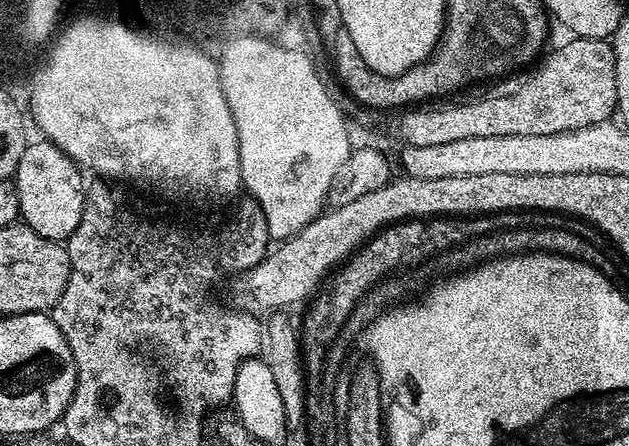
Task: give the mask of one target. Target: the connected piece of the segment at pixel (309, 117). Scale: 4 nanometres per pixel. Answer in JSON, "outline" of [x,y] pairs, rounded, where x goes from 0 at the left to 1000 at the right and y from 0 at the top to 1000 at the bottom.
{"outline":[[[374,87],[362,99],[356,121],[355,213],[375,253],[377,280],[382,280],[377,309],[383,410],[388,430],[412,455],[424,491],[429,534],[440,545],[467,531],[507,482],[512,433],[517,433],[521,413],[526,348],[529,334],[542,334],[542,296],[552,287],[541,240],[529,229],[528,213],[517,202],[504,166],[499,130],[485,135],[485,128],[455,119],[455,112],[437,101],[413,99],[407,90]]]}

